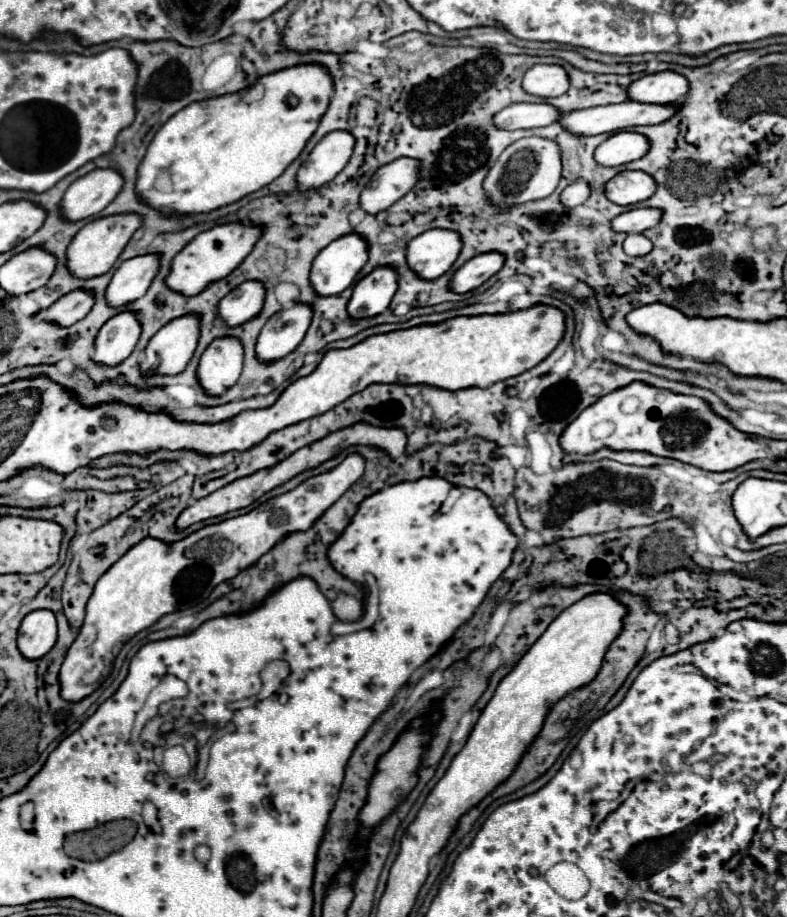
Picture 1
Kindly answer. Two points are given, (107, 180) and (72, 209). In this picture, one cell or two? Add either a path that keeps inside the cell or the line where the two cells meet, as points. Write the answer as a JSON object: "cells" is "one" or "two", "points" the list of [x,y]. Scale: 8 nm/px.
{"cells":"one","points":[[92,193]]}

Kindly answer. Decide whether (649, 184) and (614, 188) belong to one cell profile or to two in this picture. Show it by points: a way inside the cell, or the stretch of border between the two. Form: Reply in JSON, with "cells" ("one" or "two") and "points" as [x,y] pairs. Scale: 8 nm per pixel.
{"cells":"one","points":[[631,189]]}

